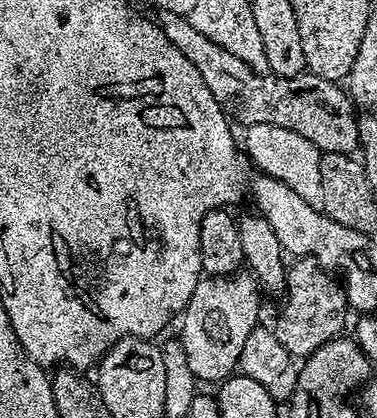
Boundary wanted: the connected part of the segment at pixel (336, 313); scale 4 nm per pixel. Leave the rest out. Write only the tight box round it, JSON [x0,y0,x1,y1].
[275,256,350,360]

